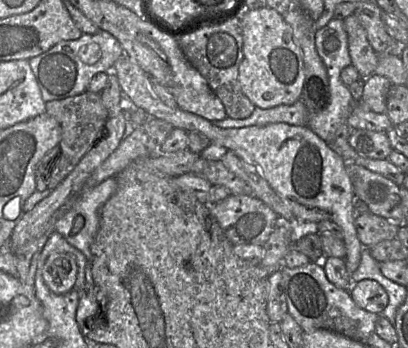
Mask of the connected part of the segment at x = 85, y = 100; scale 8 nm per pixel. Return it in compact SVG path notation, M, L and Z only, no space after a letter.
M89 91L64 99L48 101L45 112L54 117L61 126L61 139L58 145L61 152L47 179L47 188L54 189L102 137L109 116L100 93Z

